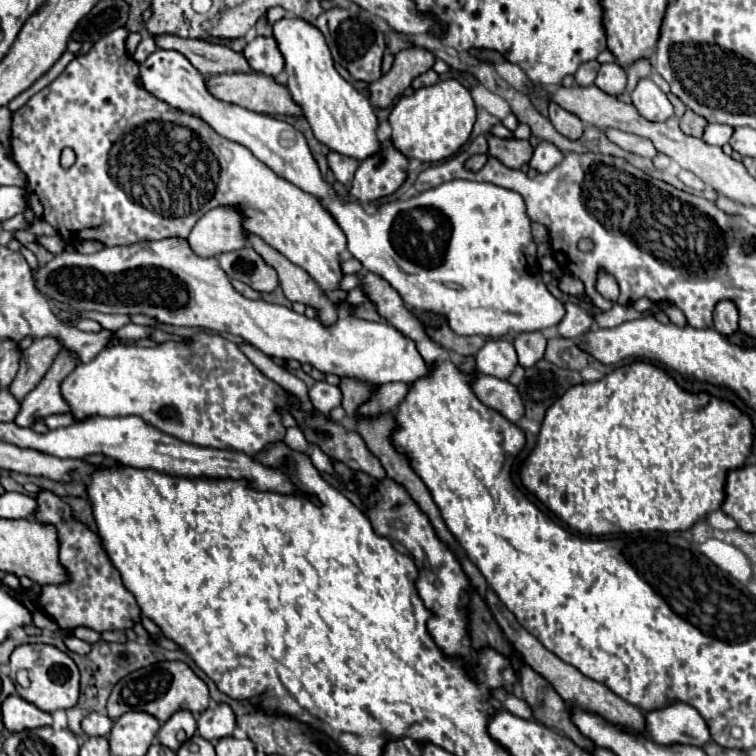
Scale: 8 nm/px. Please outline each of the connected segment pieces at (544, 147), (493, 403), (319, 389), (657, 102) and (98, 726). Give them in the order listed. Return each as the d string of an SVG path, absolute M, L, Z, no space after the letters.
M540 142L534 150L530 166L536 168L538 172L550 172L554 166L562 162L562 158L564 158L562 150L558 150L552 142Z
M478 370L472 374L472 378L472 390L484 406L500 412L510 422L518 422L524 416L524 406L518 390L508 380L486 376Z
M320 380L310 388L310 400L318 412L330 414L332 408L342 404L342 392L338 386L332 386L332 384Z
M652 80L638 82L636 90L632 92L632 104L638 114L650 122L664 122L666 118L674 116L668 96Z
M92 712L82 720L82 730L88 736L108 736L112 730L112 720L104 714Z

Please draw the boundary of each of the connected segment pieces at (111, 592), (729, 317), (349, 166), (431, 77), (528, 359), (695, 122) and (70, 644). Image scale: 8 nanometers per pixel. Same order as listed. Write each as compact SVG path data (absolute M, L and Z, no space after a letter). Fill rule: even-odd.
M42 490L36 498L37 510L34 518L38 522L48 522L58 528L60 536L60 562L70 574L70 582L60 586L42 586L38 608L60 624L64 630L74 630L78 626L92 628L96 632L124 630L140 622L140 608L134 596L124 588L118 570L112 566L100 538L90 532L84 524L76 522L70 506L62 502L48 490Z
M720 302L714 310L714 330L724 336L730 336L738 330L738 310L732 302Z
M328 152L328 166L330 170L334 172L334 178L342 184L350 182L356 168L358 168L358 160L354 158L348 158L348 156L342 156L338 152Z
M428 70L428 72L424 72L422 76L418 76L418 78L412 82L412 88L418 90L418 88L422 88L422 86L432 86L432 84L436 84L436 82L438 82L438 74L436 74L434 70Z
M520 332L514 338L514 348L518 354L518 364L522 368L530 368L544 356L546 338L542 332Z
M686 108L686 112L684 112L684 116L678 120L680 122L680 128L682 128L682 132L686 134L686 136L694 136L694 138L702 138L702 134L704 134L704 128L706 128L706 118L702 118L702 116L698 116L696 112L692 112L690 108Z
M68 636L66 640L66 648L70 650L70 652L76 652L76 654L88 654L90 652L90 644L88 642L84 642L84 640L78 640L76 636Z

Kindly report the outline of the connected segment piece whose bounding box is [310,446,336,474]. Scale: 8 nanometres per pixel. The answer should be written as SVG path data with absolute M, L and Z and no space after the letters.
M314 446L314 448L312 448L312 452L310 452L310 460L312 460L312 464L314 464L320 472L336 474L336 472L332 470L332 462L330 462L328 454L326 454L326 452L322 452L322 450L318 450L318 446Z

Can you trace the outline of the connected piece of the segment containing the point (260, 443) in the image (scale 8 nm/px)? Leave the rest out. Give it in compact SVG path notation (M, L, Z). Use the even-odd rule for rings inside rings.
M198 332L178 342L170 340L156 344L154 348L120 344L104 348L92 362L78 364L74 368L74 372L62 384L62 396L70 404L76 422L94 416L114 418L134 414L144 422L150 422L150 426L156 430L182 442L206 448L238 450L252 456L266 450L268 444L282 442L286 434L280 414L280 410L288 412L286 390L266 378L234 342L222 338L220 334Z

